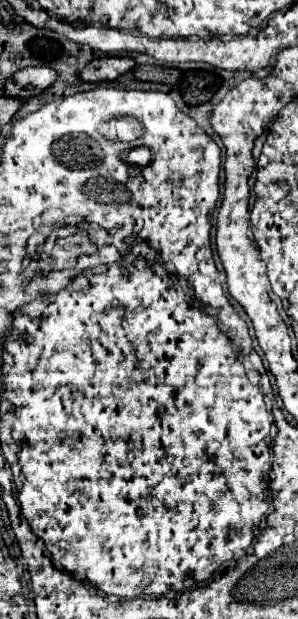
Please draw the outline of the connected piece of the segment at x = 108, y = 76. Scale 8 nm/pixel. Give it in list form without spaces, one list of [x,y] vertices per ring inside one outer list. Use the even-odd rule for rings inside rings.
[[[100,57],[90,61],[80,73],[78,77],[82,81],[114,81],[120,75],[124,75],[126,71],[130,71],[134,67],[134,61],[130,57]]]

